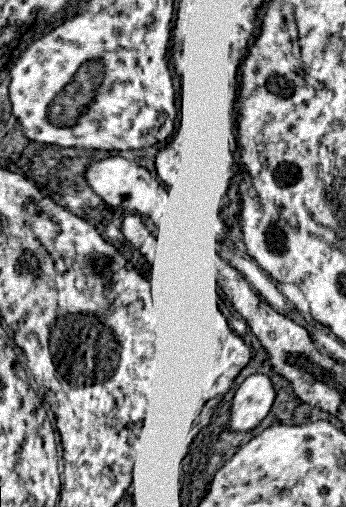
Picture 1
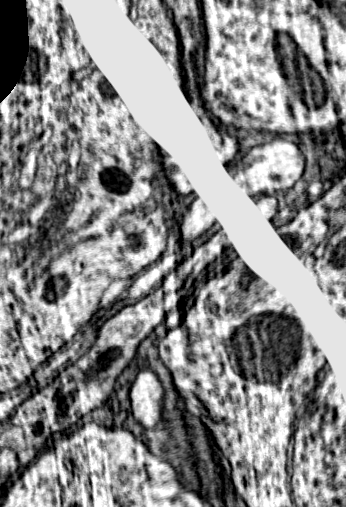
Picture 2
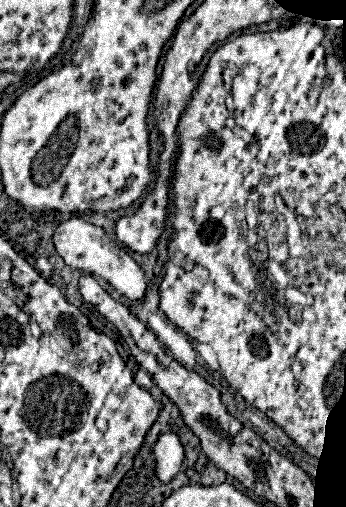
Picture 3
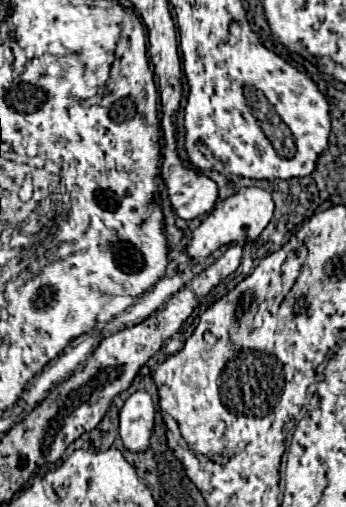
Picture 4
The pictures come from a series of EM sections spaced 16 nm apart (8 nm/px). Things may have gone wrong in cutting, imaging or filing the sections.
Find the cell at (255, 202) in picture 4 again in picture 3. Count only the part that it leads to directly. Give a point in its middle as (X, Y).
(83, 247)

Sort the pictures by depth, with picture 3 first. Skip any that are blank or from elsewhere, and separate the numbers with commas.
3, 2, 1, 4

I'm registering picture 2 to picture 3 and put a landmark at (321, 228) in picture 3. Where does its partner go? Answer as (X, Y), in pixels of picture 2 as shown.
(2, 158)

